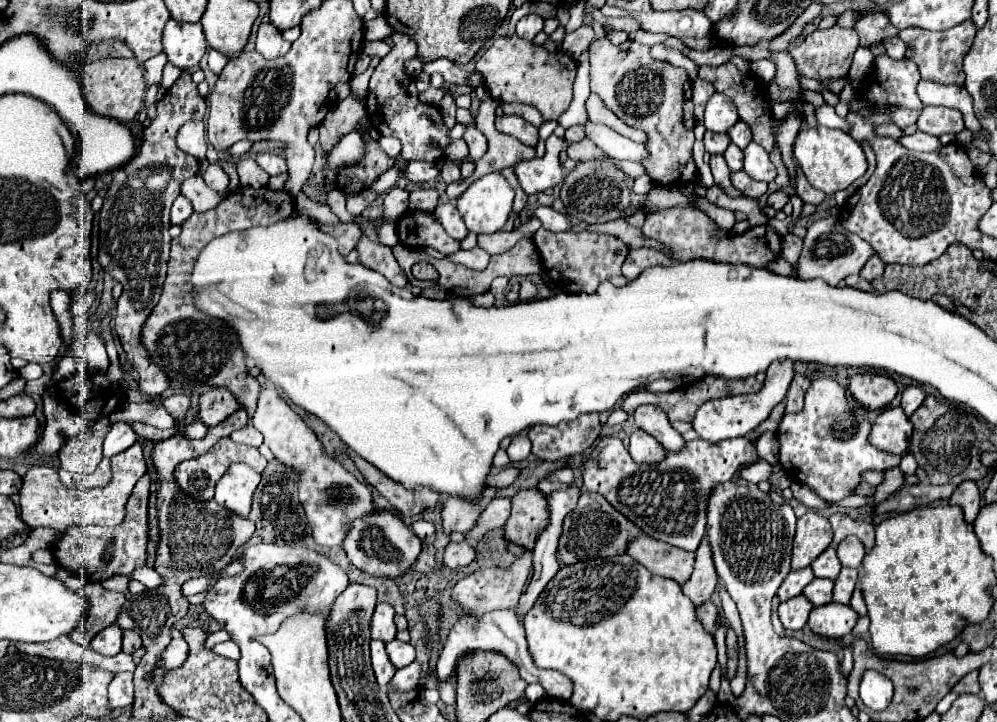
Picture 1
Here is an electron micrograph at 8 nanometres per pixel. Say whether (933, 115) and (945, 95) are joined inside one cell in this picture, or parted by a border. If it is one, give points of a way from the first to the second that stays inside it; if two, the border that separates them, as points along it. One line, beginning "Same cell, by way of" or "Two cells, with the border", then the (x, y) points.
Two cells, with the border (924, 105), (946, 106), (955, 110), (959, 110), (959, 112), (961, 112), (962, 114), (965, 128)

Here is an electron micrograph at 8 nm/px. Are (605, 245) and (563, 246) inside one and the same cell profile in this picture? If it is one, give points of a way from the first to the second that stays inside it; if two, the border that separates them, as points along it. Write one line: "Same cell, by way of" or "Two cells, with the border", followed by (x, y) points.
Same cell, by way of (584, 246)

